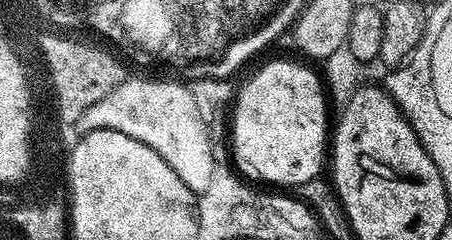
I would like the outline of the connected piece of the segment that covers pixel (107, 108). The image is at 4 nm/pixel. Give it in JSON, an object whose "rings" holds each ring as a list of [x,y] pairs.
{"rings":[[[127,78],[120,86],[116,86],[116,90],[112,90],[112,94],[104,94],[104,98],[100,98],[100,102],[88,106],[88,110],[84,110],[84,114],[80,114],[76,128],[82,134],[105,128],[116,130],[120,134],[128,134],[128,138],[136,138],[136,142],[144,142],[144,146],[156,150],[156,154],[160,154],[160,158],[164,158],[164,162],[168,162],[168,166],[172,166],[172,170],[176,170],[178,177],[191,190],[200,194],[207,190],[211,172],[209,168],[216,161],[214,144],[210,141],[209,130],[211,129],[202,120],[200,110],[197,109],[196,98],[192,96],[185,83],[182,85],[173,84],[170,80],[133,80],[133,78]]]}

